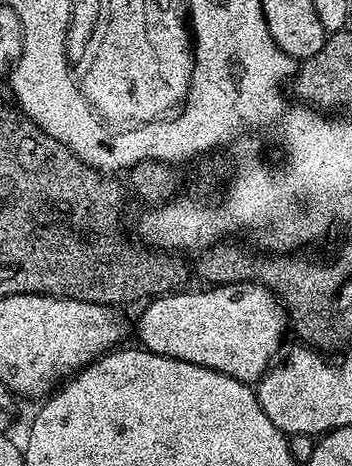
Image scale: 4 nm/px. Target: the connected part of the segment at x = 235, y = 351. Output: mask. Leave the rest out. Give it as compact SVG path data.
M254 281L202 288L206 289L195 293L175 291L147 300L146 310L138 321L141 348L223 373L237 381L261 381L283 352L282 336L288 333L288 318L281 300L265 285Z

